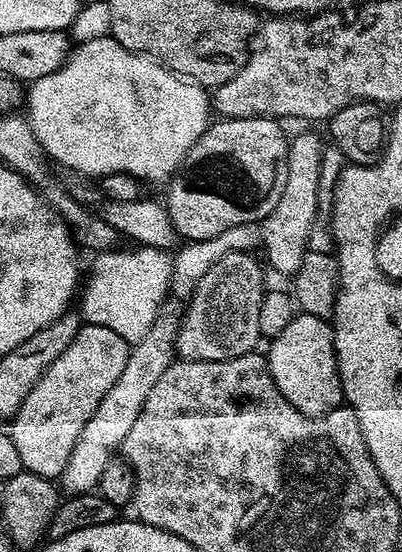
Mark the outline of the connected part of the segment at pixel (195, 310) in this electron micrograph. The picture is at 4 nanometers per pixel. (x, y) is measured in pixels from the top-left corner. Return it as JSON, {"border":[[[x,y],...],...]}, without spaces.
{"border":[[[233,251],[206,271],[187,302],[188,310],[183,310],[180,333],[176,336],[176,352],[183,360],[234,359],[257,348],[256,341],[261,340],[258,307],[264,298],[266,284],[261,262],[252,257],[255,256],[248,251]]]}

